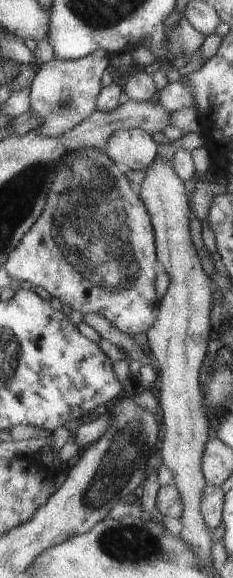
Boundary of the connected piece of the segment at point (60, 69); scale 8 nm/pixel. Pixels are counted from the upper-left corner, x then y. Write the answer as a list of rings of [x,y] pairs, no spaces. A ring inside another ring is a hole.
[[[96,49],[85,57],[74,60],[52,59],[39,65],[31,82],[30,112],[39,120],[38,132],[43,137],[57,137],[81,125],[96,110],[96,99],[102,86],[103,74],[112,62],[113,54],[105,49]]]

